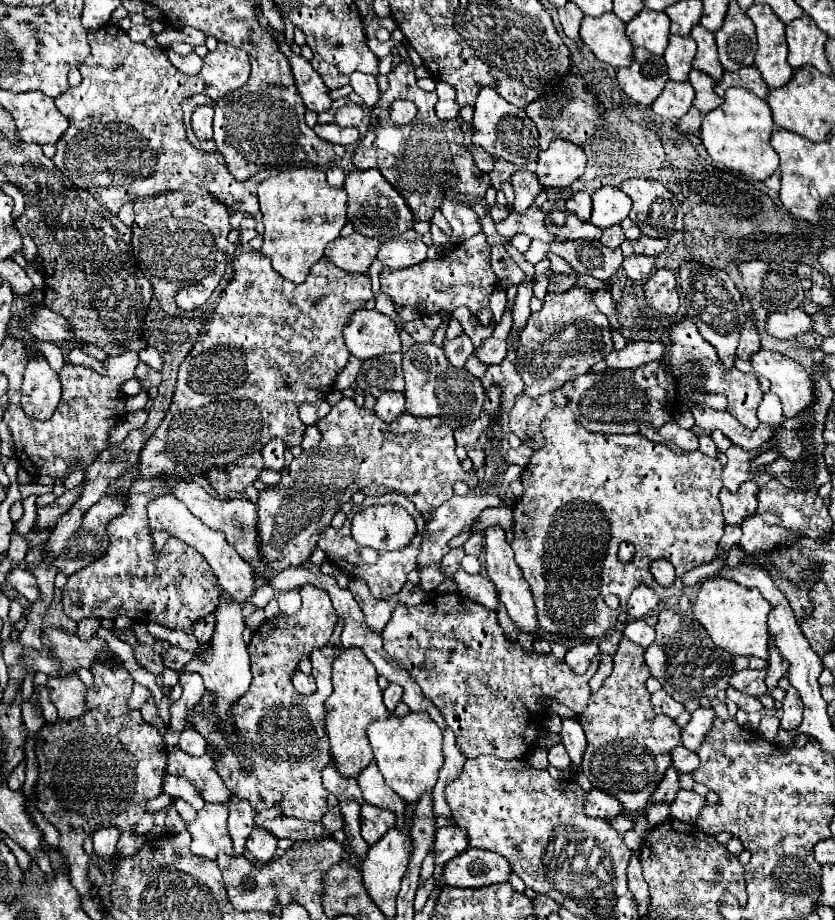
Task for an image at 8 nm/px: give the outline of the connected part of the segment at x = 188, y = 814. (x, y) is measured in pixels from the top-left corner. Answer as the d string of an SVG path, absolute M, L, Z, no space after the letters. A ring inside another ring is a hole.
M176 798L176 800L174 800L174 806L176 806L176 810L180 812L180 816L182 816L186 822L196 816L196 810L194 810L186 800L182 800L182 798Z

